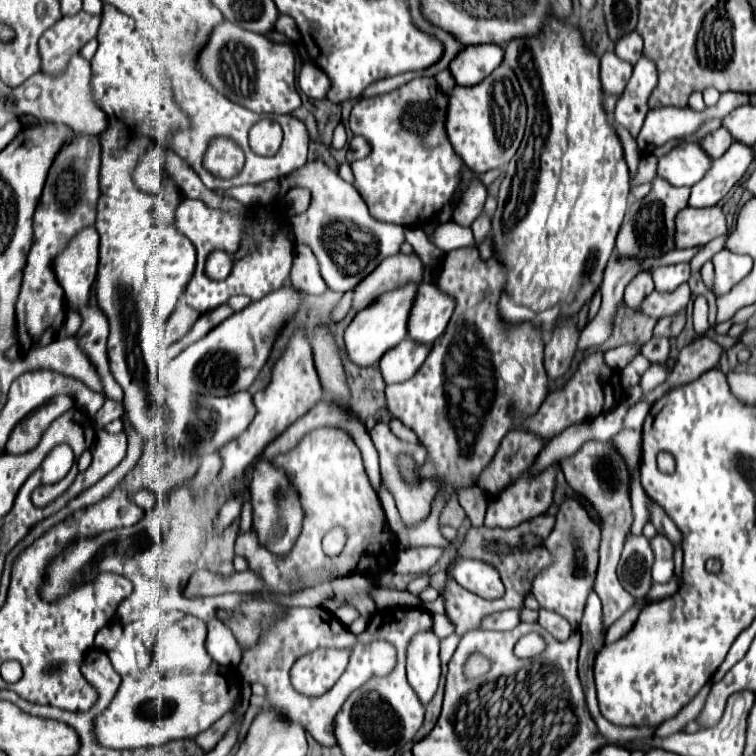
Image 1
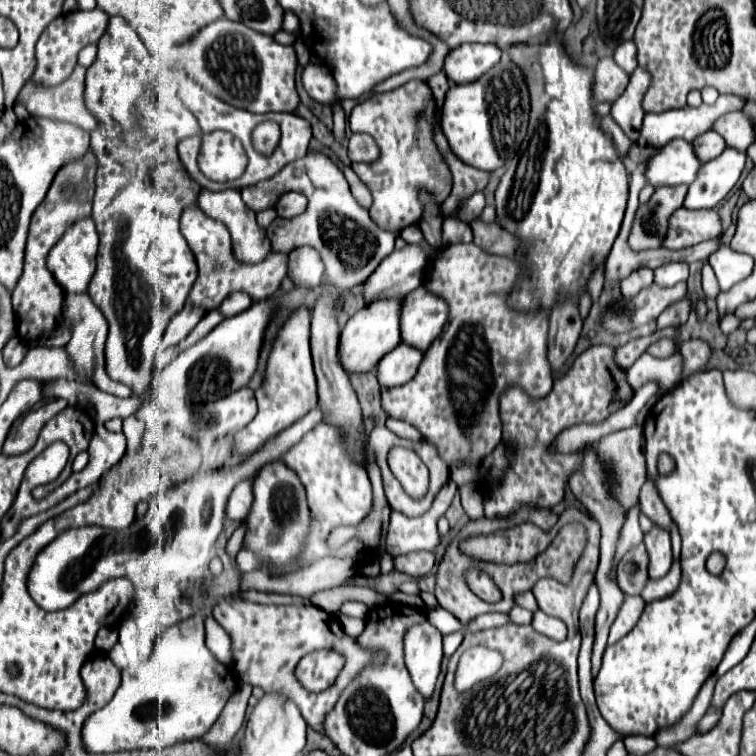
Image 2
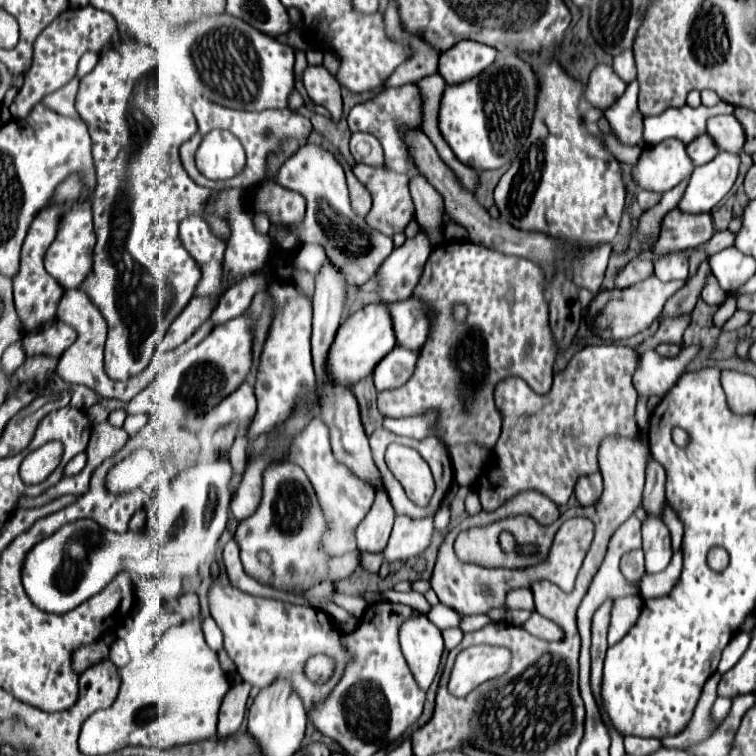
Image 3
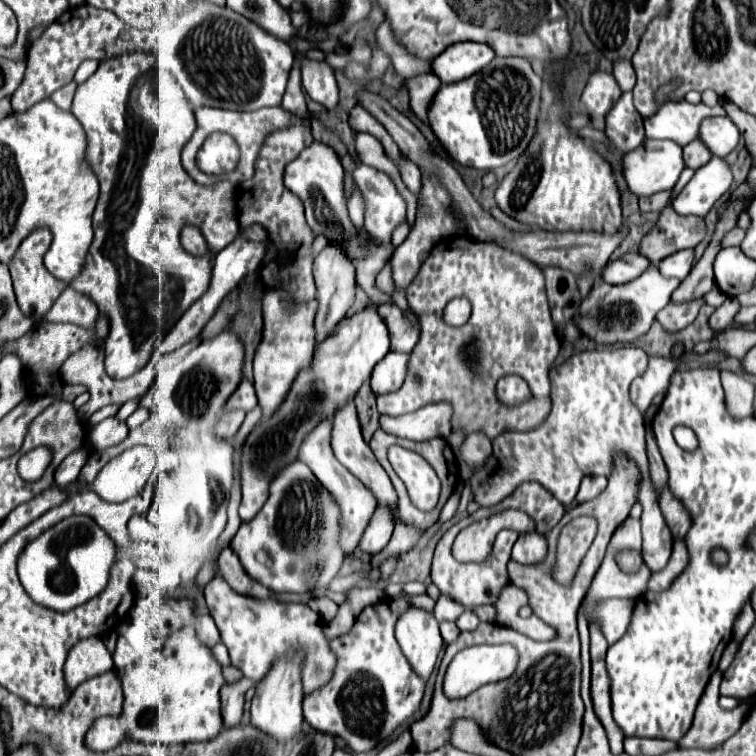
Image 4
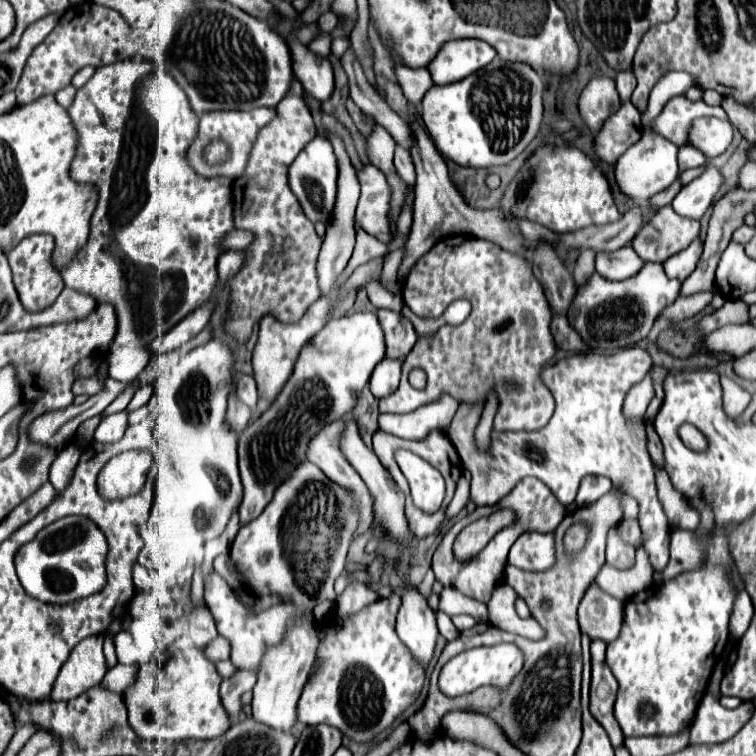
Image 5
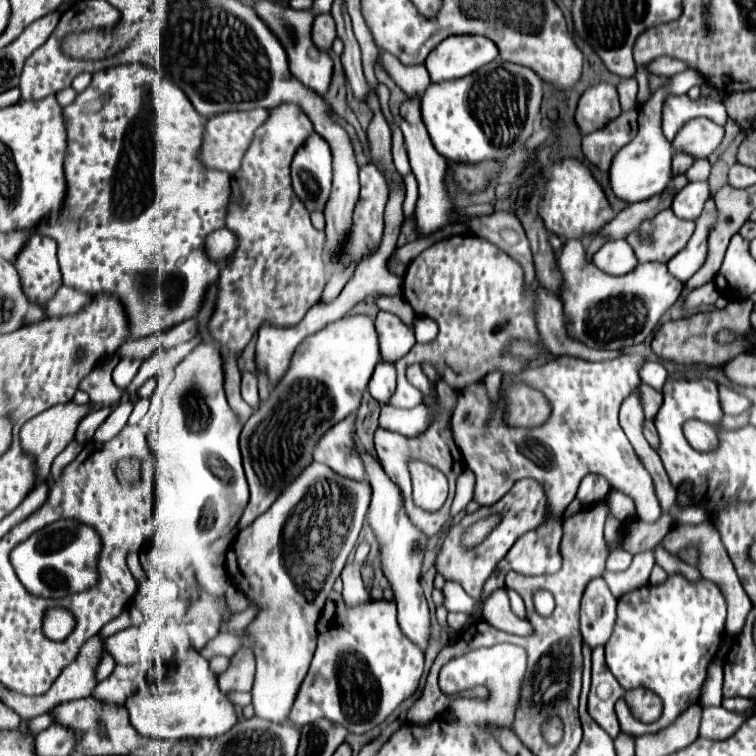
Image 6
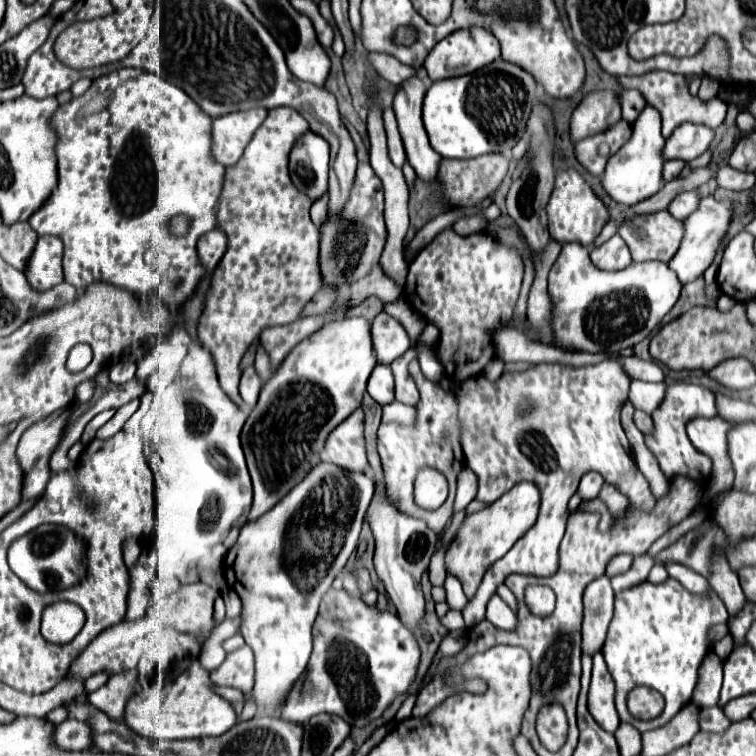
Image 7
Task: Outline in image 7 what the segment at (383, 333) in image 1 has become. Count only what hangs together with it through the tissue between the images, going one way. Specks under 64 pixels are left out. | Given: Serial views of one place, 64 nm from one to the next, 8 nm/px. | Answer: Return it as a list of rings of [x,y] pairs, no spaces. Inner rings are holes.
[[[342,318],[322,326],[312,336],[304,338],[288,358],[278,366],[278,370],[264,384],[258,404],[250,412],[244,428],[242,428],[242,448],[246,454],[248,470],[254,484],[254,504],[248,520],[260,518],[268,512],[276,502],[280,502],[304,476],[320,462],[320,452],[326,444],[328,434],[348,418],[356,408],[360,408],[362,394],[366,392],[366,382],[370,378],[372,368],[376,366],[376,356],[372,350],[370,338],[370,322],[366,318]]]

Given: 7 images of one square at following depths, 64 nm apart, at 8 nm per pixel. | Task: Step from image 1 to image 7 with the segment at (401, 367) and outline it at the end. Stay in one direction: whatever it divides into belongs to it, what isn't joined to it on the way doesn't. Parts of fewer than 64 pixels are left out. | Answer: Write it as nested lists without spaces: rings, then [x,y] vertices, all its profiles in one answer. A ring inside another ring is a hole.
[[[378,364],[372,370],[372,376],[368,380],[368,394],[382,406],[394,400],[394,376],[390,372],[390,366]]]

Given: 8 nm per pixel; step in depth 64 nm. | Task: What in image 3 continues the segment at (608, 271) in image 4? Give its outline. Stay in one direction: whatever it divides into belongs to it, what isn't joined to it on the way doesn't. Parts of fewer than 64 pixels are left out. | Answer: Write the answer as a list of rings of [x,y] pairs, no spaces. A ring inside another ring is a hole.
[[[634,258],[616,272],[614,284],[616,284],[616,288],[628,288],[628,286],[644,280],[644,276],[648,276],[652,272],[654,272],[654,264],[650,258]]]

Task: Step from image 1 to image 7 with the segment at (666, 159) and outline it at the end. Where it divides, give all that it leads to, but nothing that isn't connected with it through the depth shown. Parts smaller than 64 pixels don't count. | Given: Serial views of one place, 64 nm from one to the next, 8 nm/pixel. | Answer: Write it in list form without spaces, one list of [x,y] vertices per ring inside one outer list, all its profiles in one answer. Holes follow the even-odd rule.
[[[646,106],[638,116],[638,120],[634,122],[632,138],[628,140],[628,144],[624,144],[624,148],[620,148],[606,164],[602,176],[602,186],[606,194],[614,202],[624,206],[634,206],[654,196],[662,186],[662,166],[664,166],[664,160],[660,156],[662,146],[664,146],[664,138],[660,134],[660,114],[656,112],[656,108]]]

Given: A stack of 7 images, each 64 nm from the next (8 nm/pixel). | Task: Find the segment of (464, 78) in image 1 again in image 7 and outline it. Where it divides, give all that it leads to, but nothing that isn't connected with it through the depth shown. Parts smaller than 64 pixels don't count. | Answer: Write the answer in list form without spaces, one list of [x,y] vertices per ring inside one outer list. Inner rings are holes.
[[[470,26],[470,28],[460,28],[460,30],[452,32],[450,36],[446,36],[444,40],[440,40],[436,44],[436,48],[426,56],[424,68],[428,72],[428,78],[436,82],[440,78],[472,74],[472,72],[480,70],[482,66],[488,66],[490,62],[494,62],[498,56],[500,56],[500,42],[496,40],[496,36],[486,28]]]

